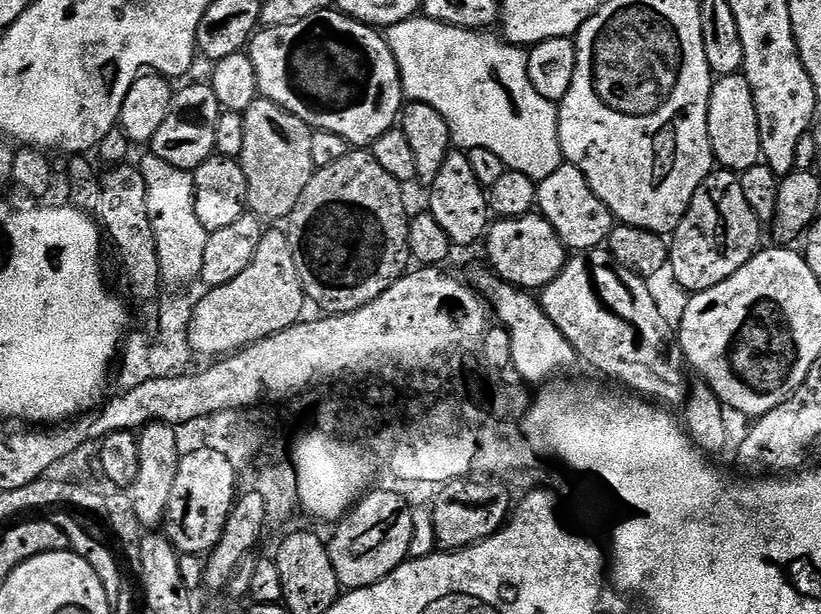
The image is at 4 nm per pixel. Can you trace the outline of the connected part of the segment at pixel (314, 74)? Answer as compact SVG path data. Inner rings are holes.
M339 10L310 14L310 18L302 18L302 22L290 22L290 26L261 27L252 37L246 54L254 62L259 95L263 99L302 118L302 122L306 122L315 131L346 138L349 146L367 149L378 138L382 138L382 134L397 127L401 119L406 97L400 81L398 62L387 39L372 25L345 16Z

